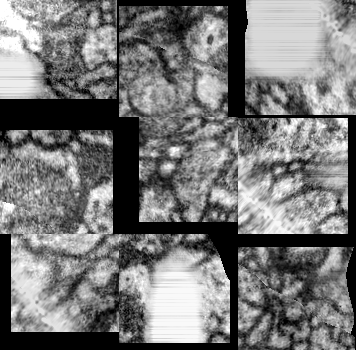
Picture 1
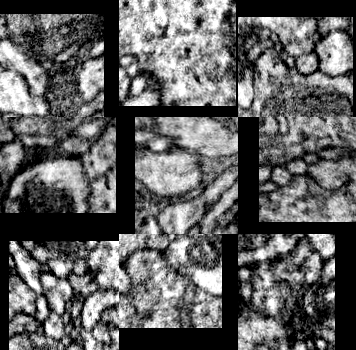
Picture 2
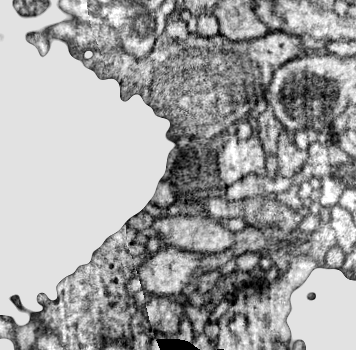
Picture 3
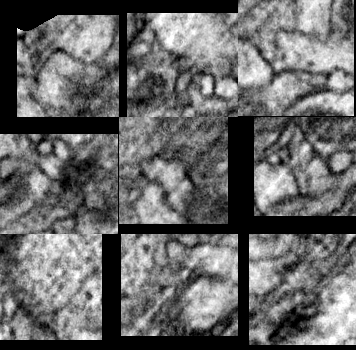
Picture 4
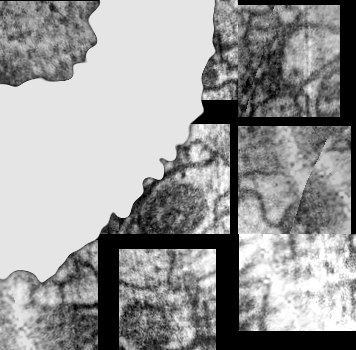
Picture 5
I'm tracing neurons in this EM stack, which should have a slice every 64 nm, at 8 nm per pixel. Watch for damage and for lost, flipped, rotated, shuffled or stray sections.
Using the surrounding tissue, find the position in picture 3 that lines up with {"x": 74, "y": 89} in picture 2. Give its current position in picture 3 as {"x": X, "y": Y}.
{"x": 216, "y": 174}

